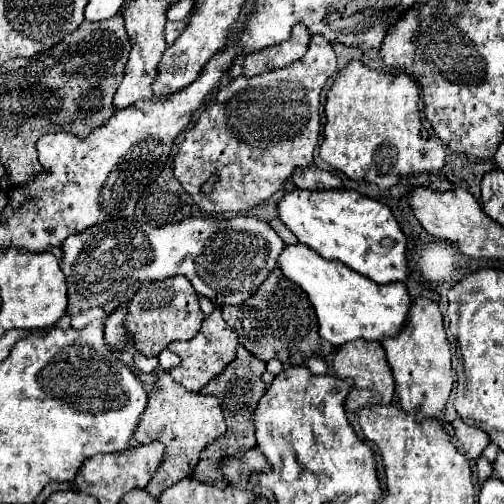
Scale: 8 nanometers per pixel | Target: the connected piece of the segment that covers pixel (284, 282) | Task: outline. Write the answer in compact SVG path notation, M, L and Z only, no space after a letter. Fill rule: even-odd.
M276 267L264 285L242 305L222 307L222 315L226 325L238 333L238 343L262 361L278 359L282 365L304 365L312 357L326 357L334 351L334 345L324 339L320 345L314 307L306 293L282 275L280 267Z

